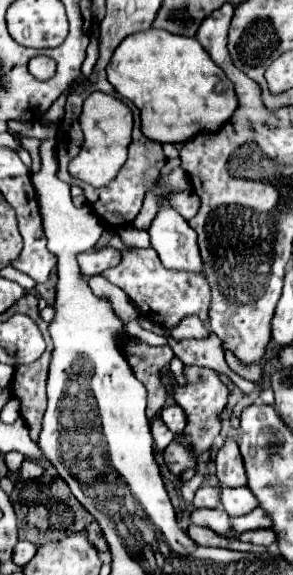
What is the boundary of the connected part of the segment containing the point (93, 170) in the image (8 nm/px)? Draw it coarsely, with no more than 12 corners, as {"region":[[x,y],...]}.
{"region":[[92,92],[68,170],[94,188],[126,164],[132,110]]}

